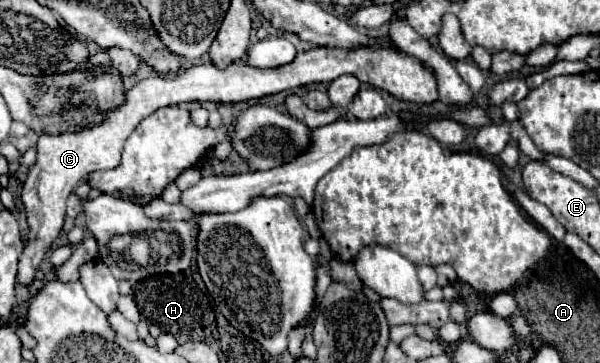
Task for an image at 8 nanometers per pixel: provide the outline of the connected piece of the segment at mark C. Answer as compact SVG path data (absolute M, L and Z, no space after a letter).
M311 47L307 51L299 51L293 63L271 67L271 69L255 69L245 61L231 63L225 69L213 67L213 63L189 67L175 75L155 75L139 81L125 93L125 101L121 107L103 113L103 121L97 125L79 127L77 131L67 131L59 135L43 133L37 143L37 163L31 167L29 177L21 191L21 201L27 213L29 241L25 243L25 251L19 261L19 283L31 283L35 279L37 267L51 243L59 237L65 221L65 201L71 191L79 185L89 171L103 171L119 167L121 151L125 139L133 133L133 129L151 113L161 107L171 107L187 101L213 101L213 103L239 103L251 101L265 95L289 91L295 87L311 85L311 83L331 83L337 77L351 73L361 83L369 83L371 87L389 91L393 97L411 101L411 103L433 103L437 101L437 83L433 73L413 55L399 51L397 47L355 47L355 49L331 49L331 47Z

